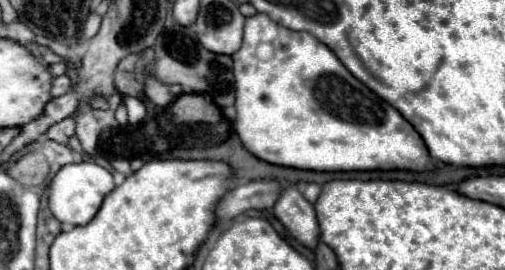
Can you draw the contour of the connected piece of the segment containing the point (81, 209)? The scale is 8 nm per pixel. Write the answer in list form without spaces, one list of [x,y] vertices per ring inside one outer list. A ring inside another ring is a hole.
[[[89,161],[71,163],[71,165],[65,165],[49,183],[49,209],[55,215],[55,219],[59,219],[61,223],[87,225],[99,211],[103,199],[113,189],[115,189],[113,175],[105,167]]]

